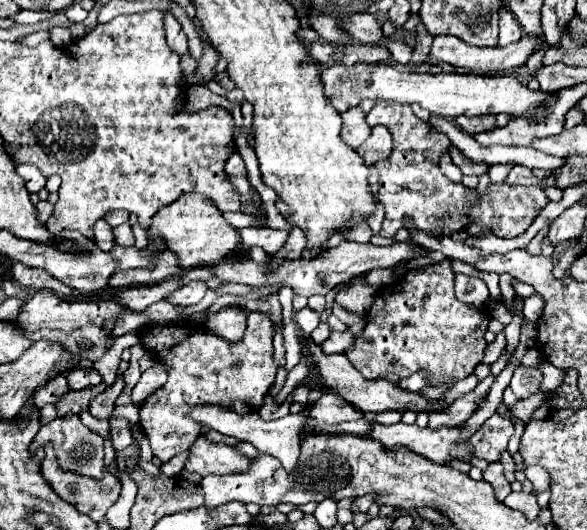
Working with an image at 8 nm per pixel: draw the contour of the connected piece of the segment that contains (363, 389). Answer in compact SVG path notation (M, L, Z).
M311 340L307 342L307 356L317 366L323 388L337 392L343 400L347 400L349 404L353 404L361 412L375 412L375 414L377 412L385 412L385 410L399 410L399 412L403 412L403 410L407 410L411 406L417 406L419 410L423 410L427 406L427 402L431 402L429 398L425 398L421 394L415 394L415 392L409 392L409 390L403 390L403 388L395 386L389 380L365 380L361 376L361 372L357 368L353 368L353 364L347 360L345 354L329 354L327 356L323 352L323 348L319 344L313 344Z

